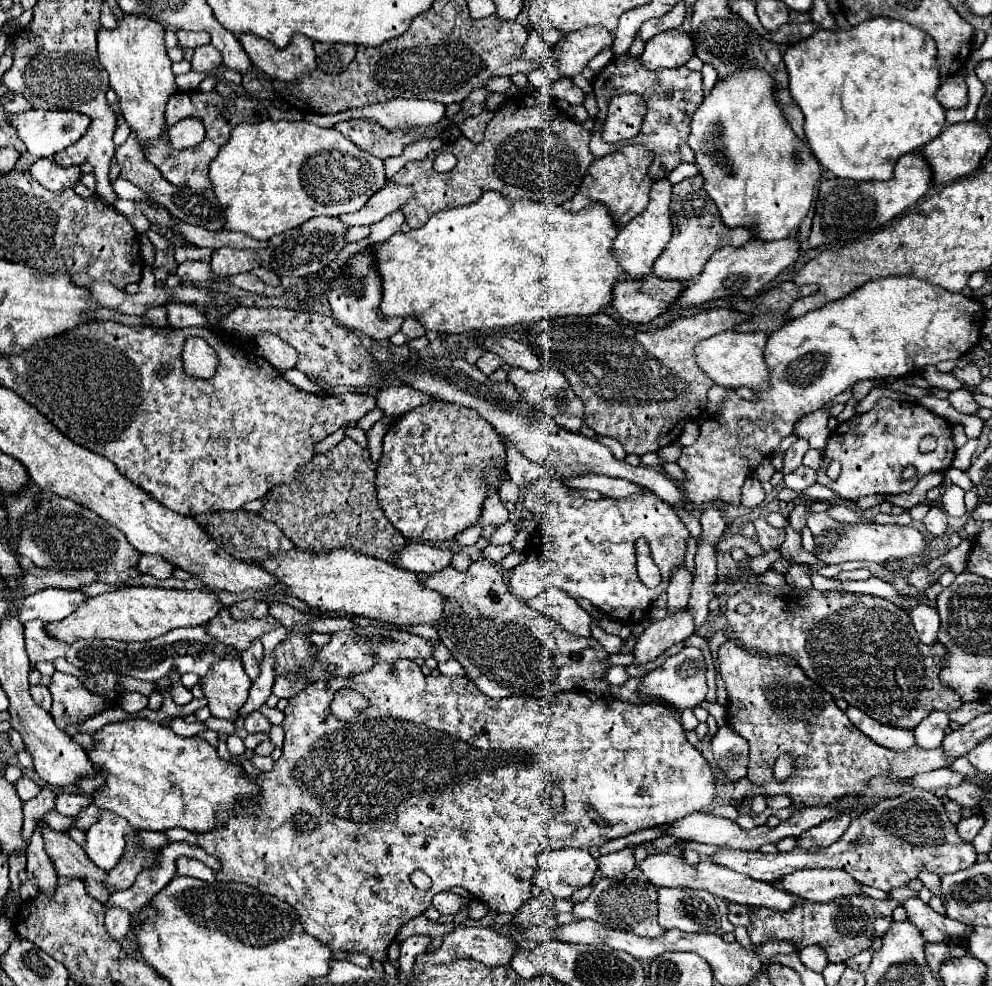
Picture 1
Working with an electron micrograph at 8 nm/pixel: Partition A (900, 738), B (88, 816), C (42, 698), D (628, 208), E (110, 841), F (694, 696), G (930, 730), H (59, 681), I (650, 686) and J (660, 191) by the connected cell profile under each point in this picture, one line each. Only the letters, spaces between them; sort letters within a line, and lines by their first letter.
A
B
C
D
E
F I
G
H
J

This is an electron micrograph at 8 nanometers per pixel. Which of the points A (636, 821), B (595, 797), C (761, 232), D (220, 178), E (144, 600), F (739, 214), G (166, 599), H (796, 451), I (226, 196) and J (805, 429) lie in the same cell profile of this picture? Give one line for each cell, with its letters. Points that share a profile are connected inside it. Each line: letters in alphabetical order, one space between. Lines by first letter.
A B
C F
D I
E G
H
J

